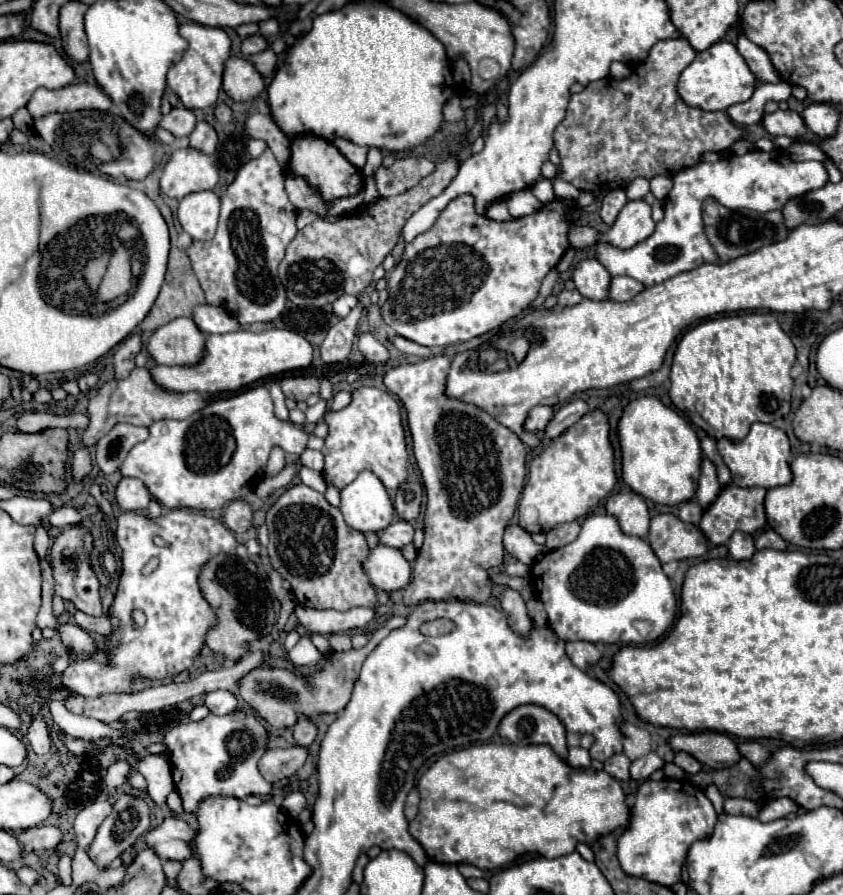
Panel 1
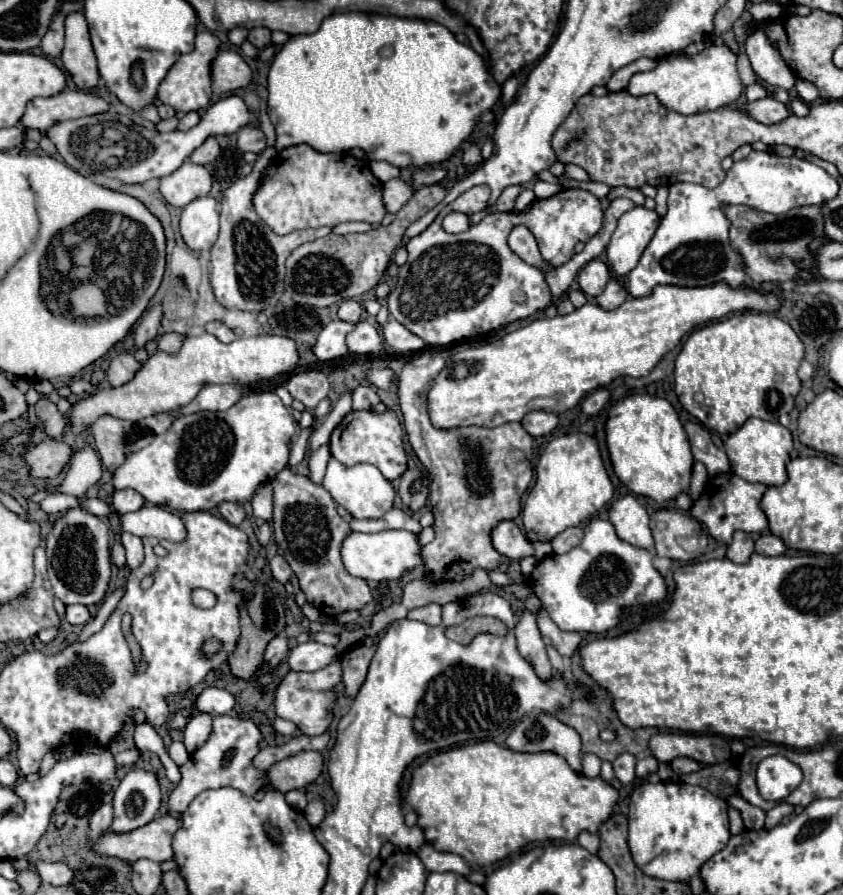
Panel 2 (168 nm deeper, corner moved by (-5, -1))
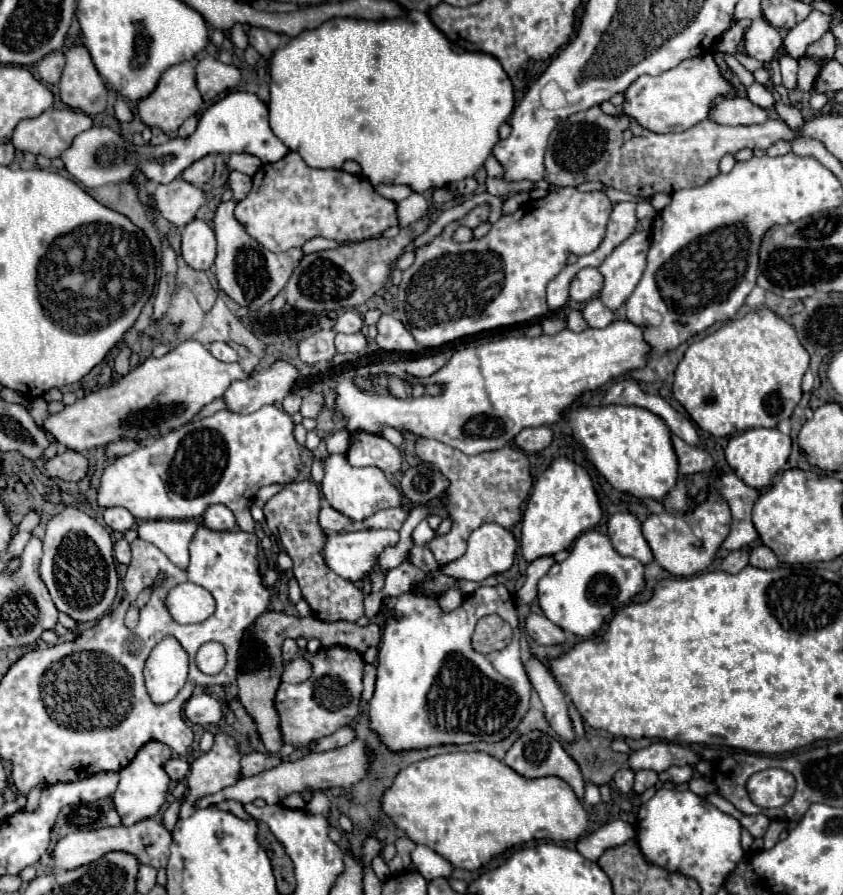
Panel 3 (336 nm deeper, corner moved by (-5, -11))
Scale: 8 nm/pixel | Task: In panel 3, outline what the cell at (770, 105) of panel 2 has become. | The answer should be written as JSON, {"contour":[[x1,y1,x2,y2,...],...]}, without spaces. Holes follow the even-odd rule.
{"contour":[[719,96,709,112,711,120,717,124,763,124,767,120,767,112,747,98,739,96]]}

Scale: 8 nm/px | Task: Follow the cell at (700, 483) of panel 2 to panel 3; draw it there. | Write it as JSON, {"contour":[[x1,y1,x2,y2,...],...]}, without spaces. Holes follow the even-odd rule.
{"contour":[[675,434,671,436,671,440,673,440,675,454,677,454,681,476,689,476,689,474,695,474,695,472,701,472,701,470,713,470,715,468,715,462,705,448,691,446,691,444,683,442,681,438,677,438]]}

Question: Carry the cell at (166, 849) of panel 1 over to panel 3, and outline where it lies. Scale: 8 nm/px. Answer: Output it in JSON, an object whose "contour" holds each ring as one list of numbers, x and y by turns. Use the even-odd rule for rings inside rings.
{"contour":[[153,818,139,820,133,826,115,826,115,828,99,828,91,832,73,832,63,836,53,850,53,868,55,870,73,870,79,866,85,866,87,862,95,862,95,858,101,858,103,854,111,850,127,850,139,858,141,864,149,864,155,868,161,868,167,864,169,858,169,846,171,846,171,834,165,830,165,826]]}

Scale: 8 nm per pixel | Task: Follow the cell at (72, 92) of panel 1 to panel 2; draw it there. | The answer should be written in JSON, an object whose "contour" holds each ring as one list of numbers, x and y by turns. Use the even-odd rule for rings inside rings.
{"contour":[[65,90,57,96,33,98,27,104,21,124,25,128,37,128,39,132,45,132,55,122,101,114,107,110,109,110,109,102,97,94,85,90]]}

